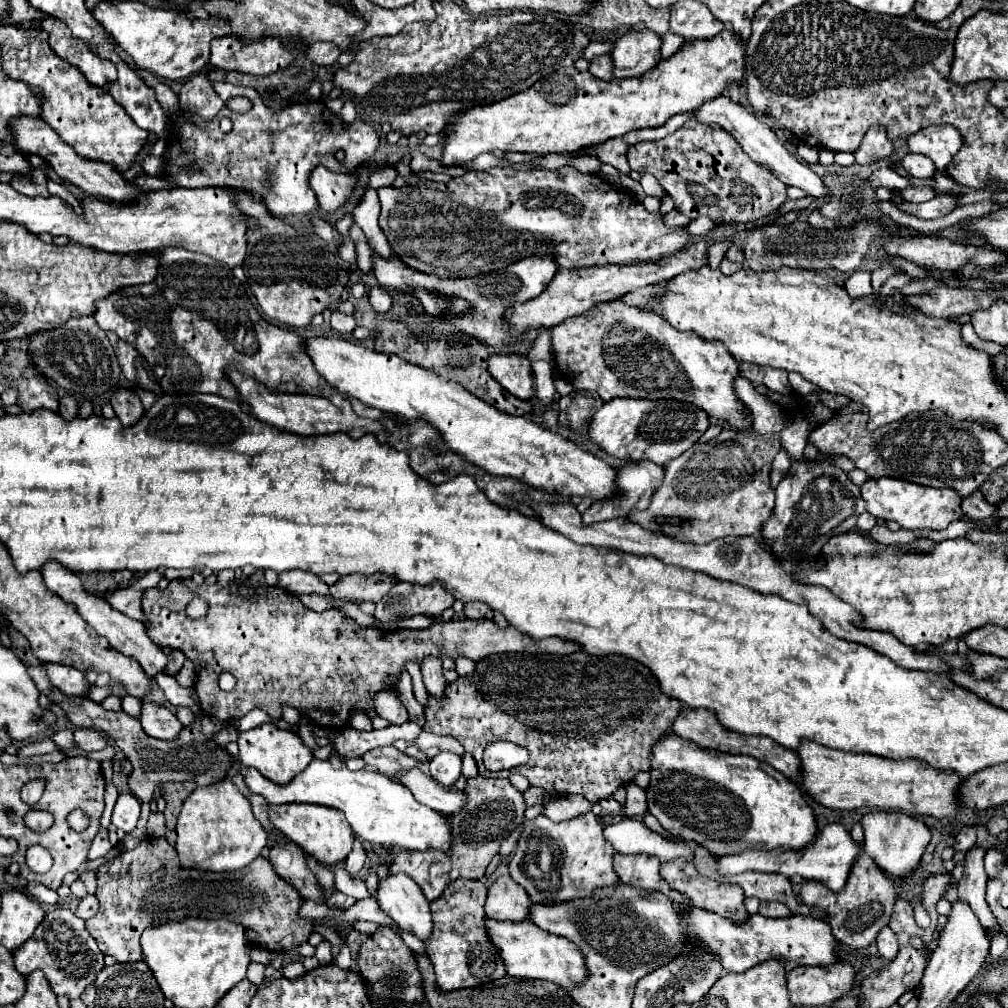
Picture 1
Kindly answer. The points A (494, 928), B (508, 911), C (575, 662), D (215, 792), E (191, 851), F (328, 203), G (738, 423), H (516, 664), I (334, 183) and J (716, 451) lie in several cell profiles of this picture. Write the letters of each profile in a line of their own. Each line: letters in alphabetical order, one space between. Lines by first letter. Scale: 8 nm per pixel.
A
B
C H
D E
F I
G
J

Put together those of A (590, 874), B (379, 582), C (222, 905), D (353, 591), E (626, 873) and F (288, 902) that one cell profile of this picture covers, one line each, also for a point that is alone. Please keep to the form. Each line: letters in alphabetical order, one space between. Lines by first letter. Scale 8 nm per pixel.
A
B D
C F
E

